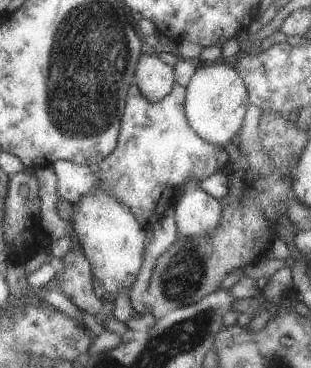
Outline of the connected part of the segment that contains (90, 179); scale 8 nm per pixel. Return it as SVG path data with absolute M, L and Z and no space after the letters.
M175 83L160 101L152 103L139 92L136 84L130 84L123 103L123 112L114 149L98 163L91 166L81 166L68 160L56 160L52 163L51 167L57 179L55 192L58 197L75 205L90 190L106 190L109 196L128 207L134 219L143 229L158 222L162 214L174 206L174 201L184 182L193 177L196 177L200 182L218 169L214 155L219 147L204 141L188 125L183 110L184 94L185 87Z

